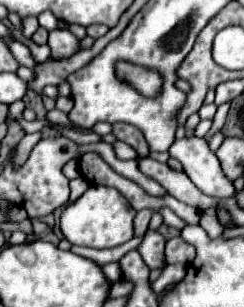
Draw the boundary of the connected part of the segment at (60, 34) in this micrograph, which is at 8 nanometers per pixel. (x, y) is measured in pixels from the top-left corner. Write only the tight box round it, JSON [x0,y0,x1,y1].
[48,30,80,58]

